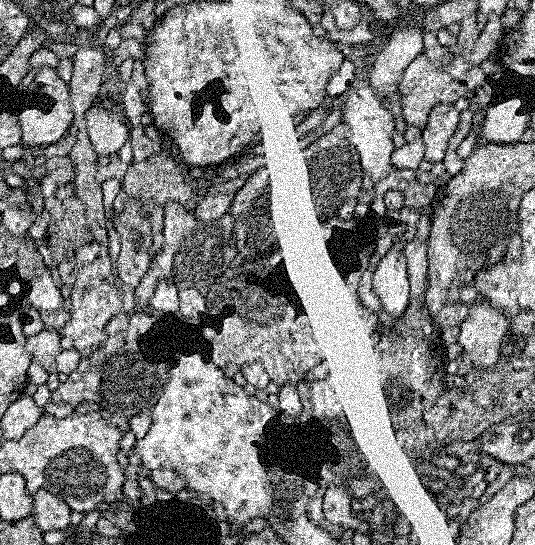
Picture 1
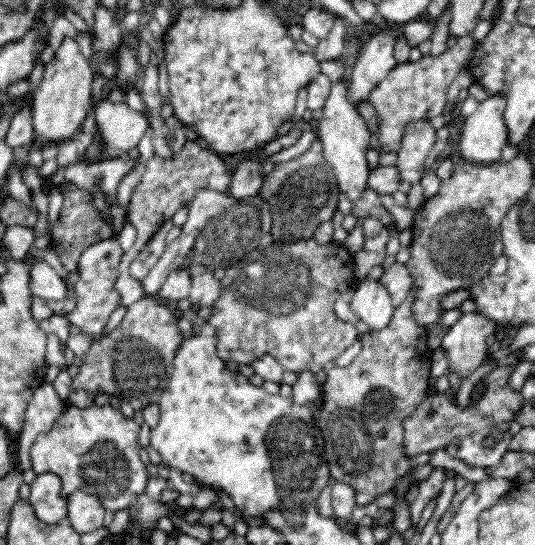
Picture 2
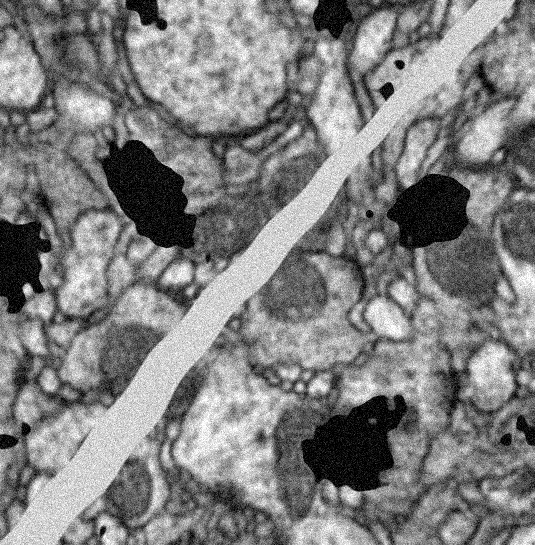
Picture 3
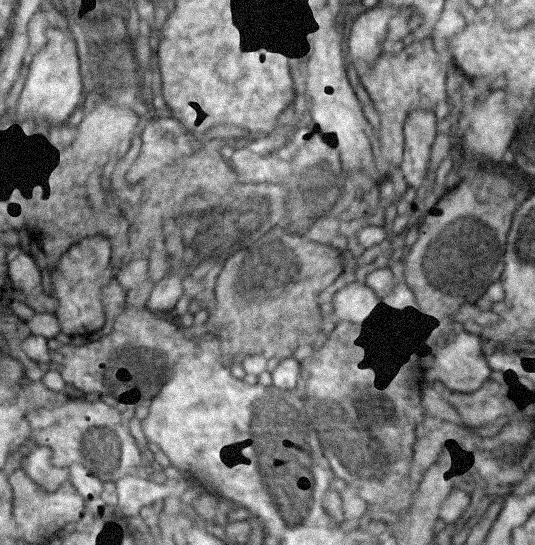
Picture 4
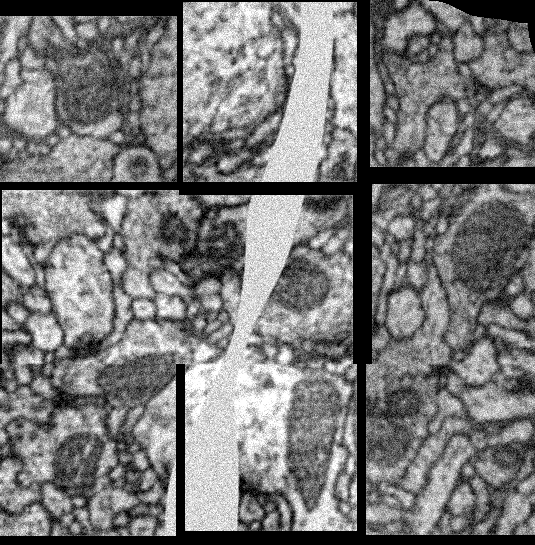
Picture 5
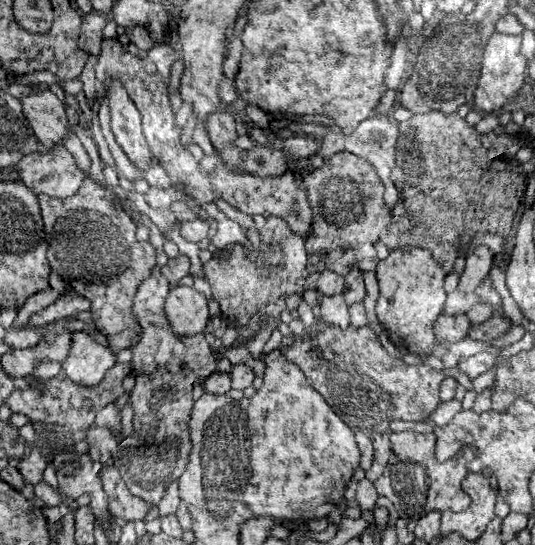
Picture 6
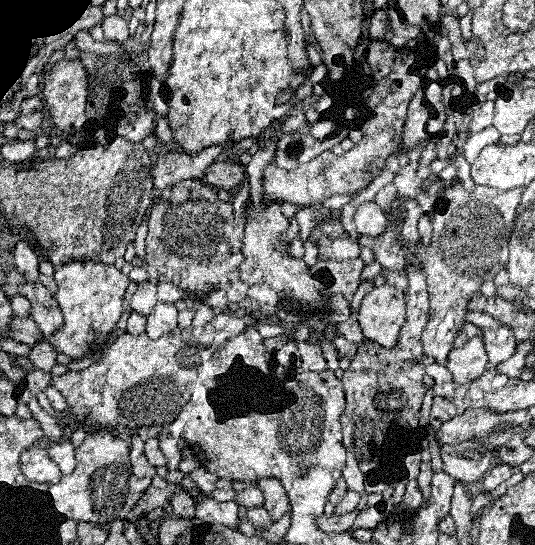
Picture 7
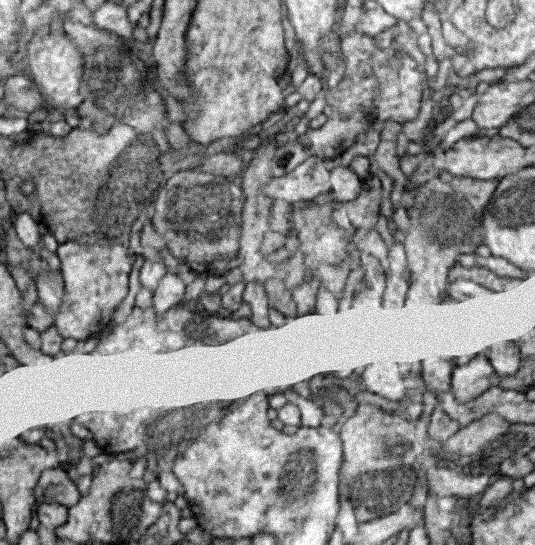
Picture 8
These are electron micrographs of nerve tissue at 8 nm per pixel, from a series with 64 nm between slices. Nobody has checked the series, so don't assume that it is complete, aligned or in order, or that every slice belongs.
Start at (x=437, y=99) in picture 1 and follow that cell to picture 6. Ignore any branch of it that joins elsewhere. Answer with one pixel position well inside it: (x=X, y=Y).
(x=145, y=83)

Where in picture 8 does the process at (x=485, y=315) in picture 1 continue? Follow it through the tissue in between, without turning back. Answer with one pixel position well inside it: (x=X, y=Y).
(x=471, y=381)

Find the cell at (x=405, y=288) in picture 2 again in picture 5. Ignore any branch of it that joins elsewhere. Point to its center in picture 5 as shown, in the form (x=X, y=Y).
(x=418, y=276)

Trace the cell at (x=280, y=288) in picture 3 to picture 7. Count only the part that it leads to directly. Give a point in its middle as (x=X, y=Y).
(x=305, y=288)

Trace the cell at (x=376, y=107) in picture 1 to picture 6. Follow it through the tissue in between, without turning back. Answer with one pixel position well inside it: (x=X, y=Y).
(x=202, y=30)

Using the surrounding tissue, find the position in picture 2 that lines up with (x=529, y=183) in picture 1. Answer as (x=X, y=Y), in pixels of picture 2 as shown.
(x=508, y=204)

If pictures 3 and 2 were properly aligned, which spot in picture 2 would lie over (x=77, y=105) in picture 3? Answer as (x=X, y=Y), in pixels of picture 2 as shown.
(x=114, y=130)

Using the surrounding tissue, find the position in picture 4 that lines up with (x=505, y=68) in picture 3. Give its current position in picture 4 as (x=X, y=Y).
(x=480, y=58)

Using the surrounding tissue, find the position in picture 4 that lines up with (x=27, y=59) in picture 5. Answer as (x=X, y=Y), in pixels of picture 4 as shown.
(x=48, y=17)

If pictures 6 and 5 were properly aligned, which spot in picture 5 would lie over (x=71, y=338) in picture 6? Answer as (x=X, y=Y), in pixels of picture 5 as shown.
(x=494, y=353)

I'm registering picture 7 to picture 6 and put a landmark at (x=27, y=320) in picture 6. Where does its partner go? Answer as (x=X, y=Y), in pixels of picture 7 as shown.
(x=529, y=321)

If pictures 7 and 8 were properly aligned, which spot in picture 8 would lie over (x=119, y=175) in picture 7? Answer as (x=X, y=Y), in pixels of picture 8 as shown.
(x=122, y=157)

